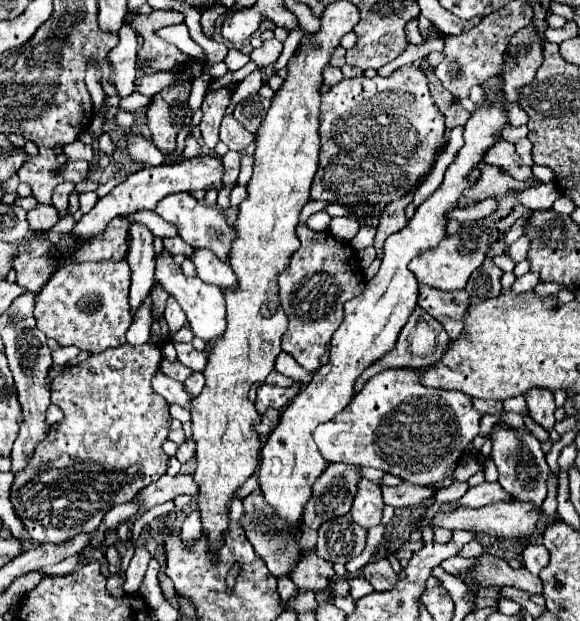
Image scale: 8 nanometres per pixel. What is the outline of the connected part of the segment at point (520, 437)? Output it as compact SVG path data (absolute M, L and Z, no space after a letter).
M498 428L494 434L492 434L492 452L490 452L498 472L500 472L500 478L498 478L498 484L518 502L532 502L536 508L544 502L546 494L548 494L548 488L546 488L546 480L548 480L548 474L550 474L550 468L544 460L544 454L540 450L540 442L528 434L528 432L514 432L512 428L510 430L502 430Z

